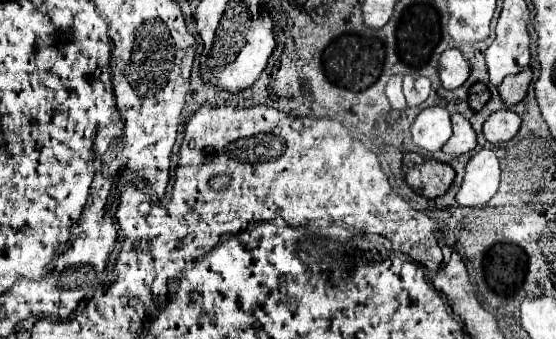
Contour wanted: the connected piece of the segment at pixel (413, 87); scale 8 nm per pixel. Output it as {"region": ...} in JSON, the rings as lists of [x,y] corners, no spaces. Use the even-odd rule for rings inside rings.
{"region":[[[404,76],[404,96],[408,106],[422,104],[430,94],[430,78],[410,78]]]}

